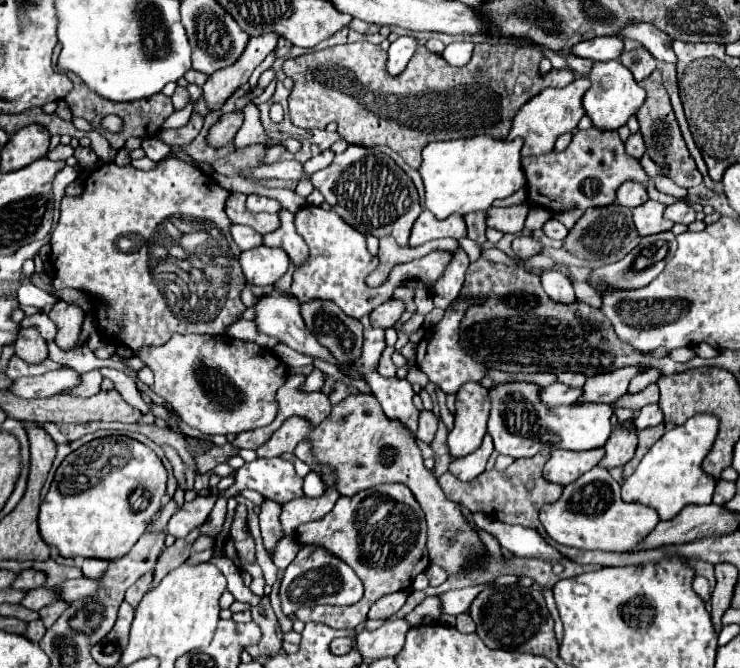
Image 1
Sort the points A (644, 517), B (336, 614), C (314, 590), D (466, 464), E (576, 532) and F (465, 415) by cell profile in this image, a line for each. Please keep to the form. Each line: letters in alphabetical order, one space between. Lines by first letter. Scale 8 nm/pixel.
A E
B
C
D
F

